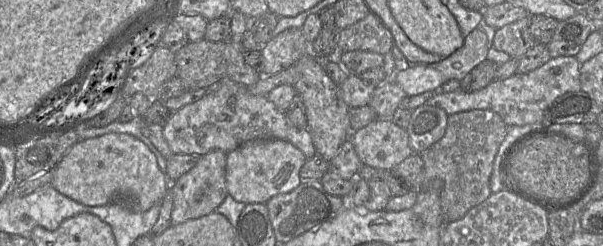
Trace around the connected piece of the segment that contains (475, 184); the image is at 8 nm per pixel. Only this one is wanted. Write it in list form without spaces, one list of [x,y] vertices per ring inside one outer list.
[[[476,109],[449,115],[444,136],[420,154],[412,153],[395,170],[408,184],[410,191],[417,193],[423,183],[423,174],[426,186],[429,180],[442,180],[440,202],[446,222],[462,219],[471,208],[492,194],[490,177],[493,162],[507,128],[502,118],[491,110]]]

